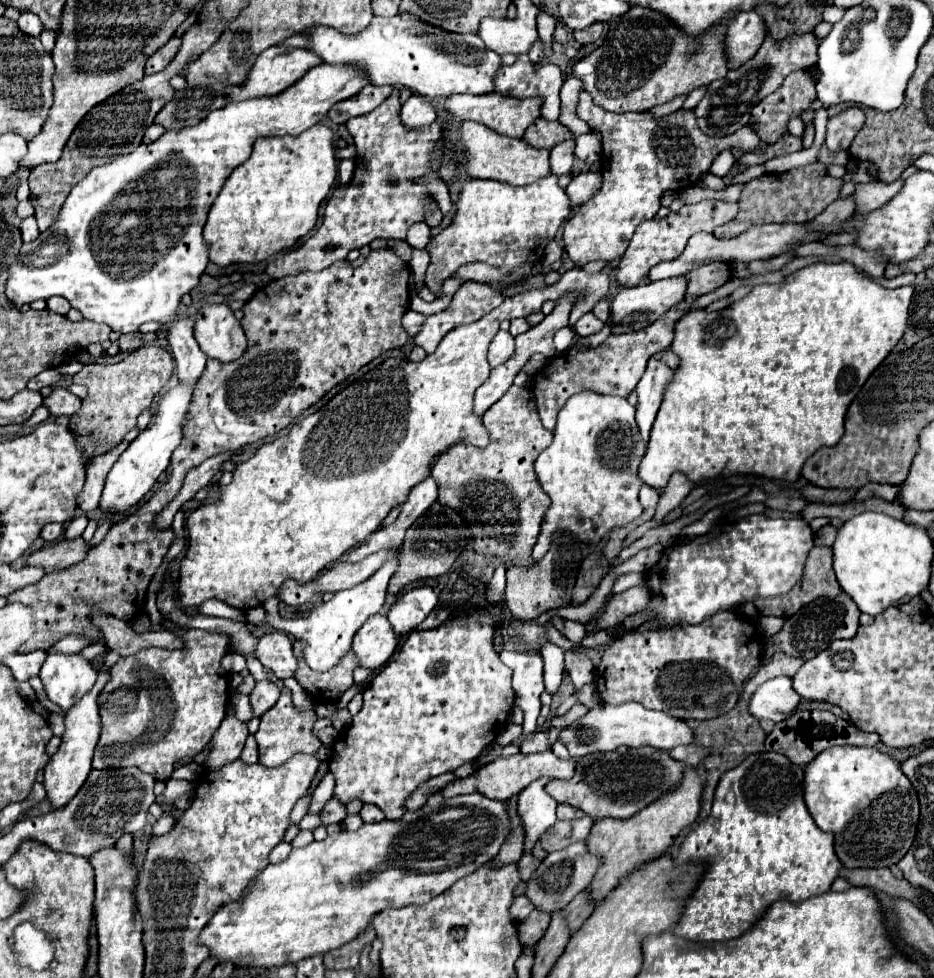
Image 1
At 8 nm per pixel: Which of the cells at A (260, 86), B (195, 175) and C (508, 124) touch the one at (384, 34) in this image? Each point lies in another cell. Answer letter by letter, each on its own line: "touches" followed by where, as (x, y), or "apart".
A: touches (315, 53)
B: touches (354, 63)
C: touches (470, 93)

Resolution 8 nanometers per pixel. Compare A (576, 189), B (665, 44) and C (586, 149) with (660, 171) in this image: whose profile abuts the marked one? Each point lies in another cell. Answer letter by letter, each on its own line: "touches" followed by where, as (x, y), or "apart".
A: touches (596, 192)
B: touches (607, 109)
C: touches (601, 142)

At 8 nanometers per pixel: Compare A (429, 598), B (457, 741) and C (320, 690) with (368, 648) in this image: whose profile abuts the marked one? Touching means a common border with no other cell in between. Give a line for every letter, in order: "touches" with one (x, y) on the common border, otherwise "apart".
A: touches (391, 627)
B: touches (391, 657)
C: touches (355, 658)

